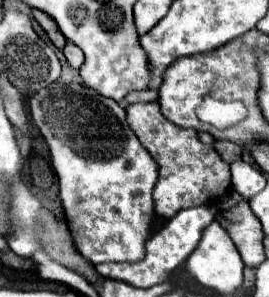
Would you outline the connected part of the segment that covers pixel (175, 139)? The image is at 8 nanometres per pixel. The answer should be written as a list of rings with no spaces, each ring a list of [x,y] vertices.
[[[157,102],[127,106],[127,122],[139,142],[159,164],[159,180],[153,190],[153,200],[155,212],[161,218],[169,220],[173,214],[185,208],[213,204],[231,192],[229,164],[225,164],[225,160],[213,150],[213,146],[203,144],[193,128],[181,128],[169,122],[161,114]]]

